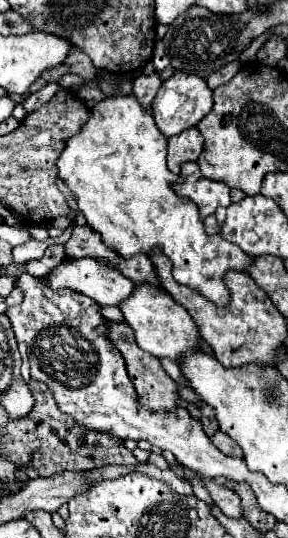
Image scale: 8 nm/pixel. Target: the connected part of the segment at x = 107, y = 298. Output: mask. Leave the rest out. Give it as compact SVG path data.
M65 259L61 265L53 267L45 277L41 277L41 281L51 287L51 289L61 289L61 287L67 287L67 289L73 289L77 293L83 293L83 295L89 295L93 301L97 301L99 305L119 305L125 297L129 297L133 293L133 281L123 277L117 269L109 267L109 265L103 265L103 263L97 263L95 259Z

